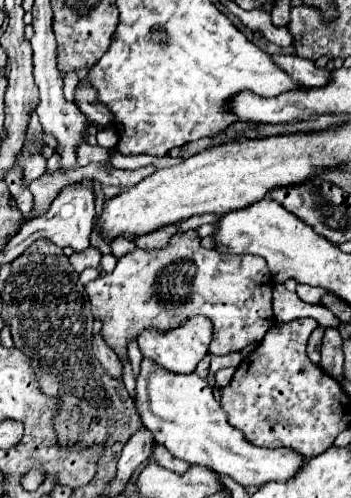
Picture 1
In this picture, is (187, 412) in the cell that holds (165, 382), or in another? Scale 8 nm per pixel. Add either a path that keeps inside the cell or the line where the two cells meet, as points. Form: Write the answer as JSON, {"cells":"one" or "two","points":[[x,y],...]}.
{"cells":"one","points":[[172,396]]}

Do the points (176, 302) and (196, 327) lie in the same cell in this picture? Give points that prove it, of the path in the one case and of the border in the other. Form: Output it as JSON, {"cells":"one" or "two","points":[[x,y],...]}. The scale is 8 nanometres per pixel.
{"cells":"two","points":[[165,332],[178,328],[192,317],[198,315],[206,316],[214,326],[213,340],[209,345],[209,352]]}

